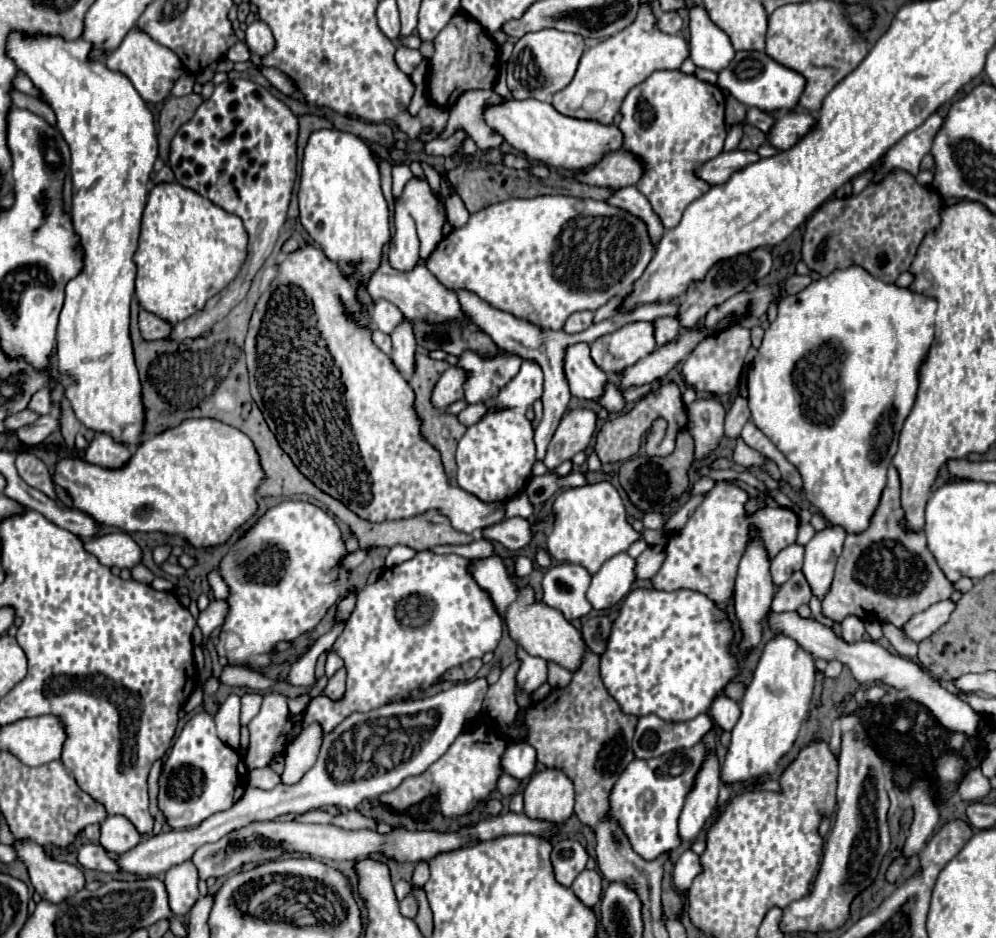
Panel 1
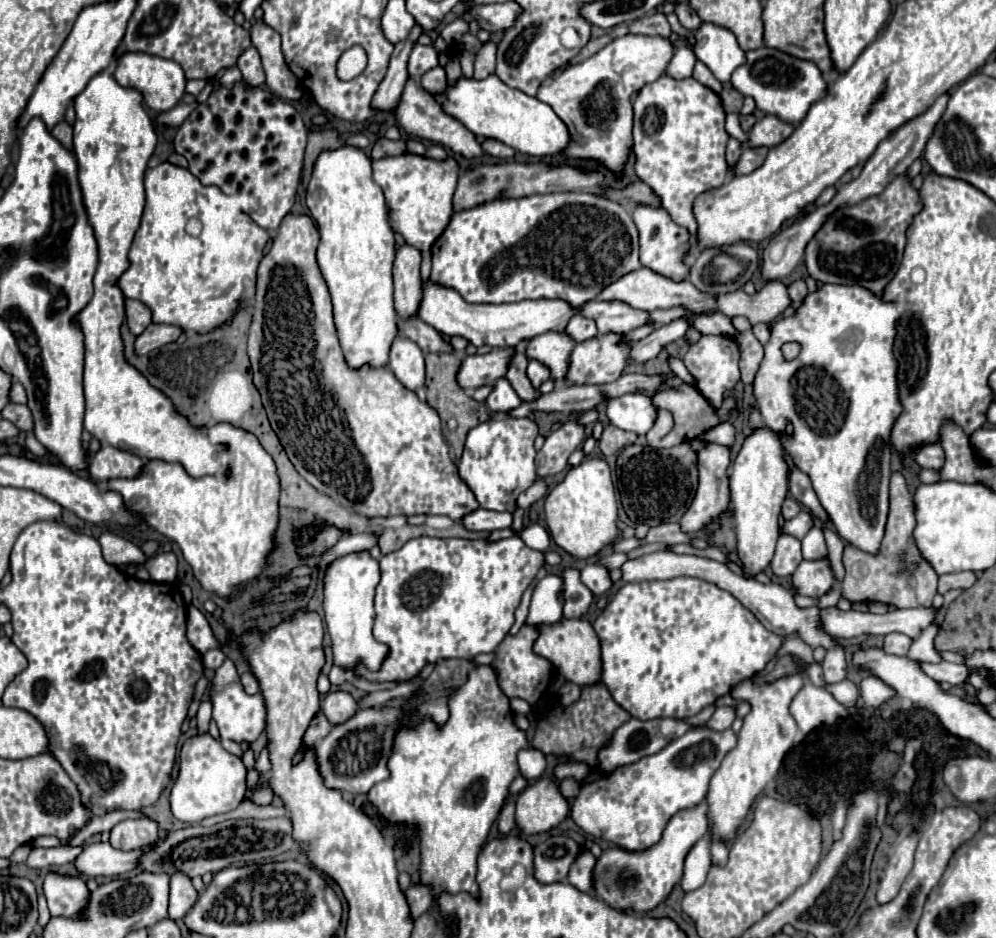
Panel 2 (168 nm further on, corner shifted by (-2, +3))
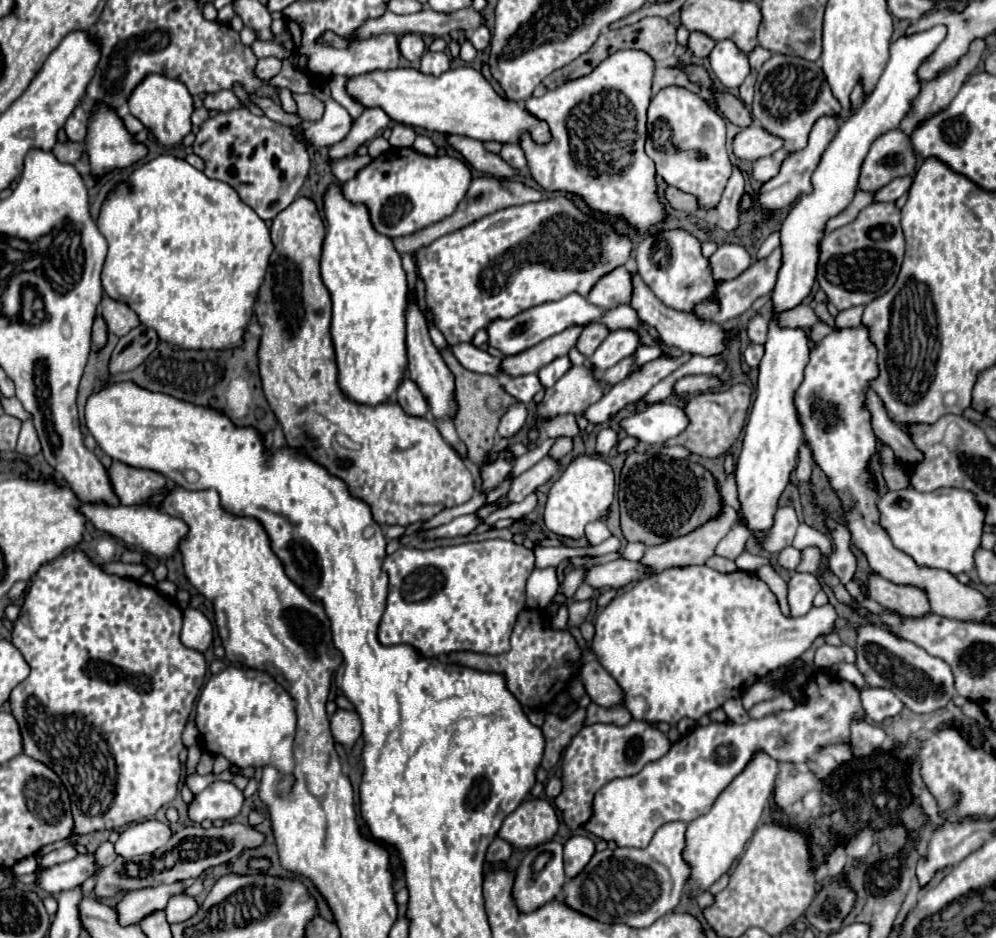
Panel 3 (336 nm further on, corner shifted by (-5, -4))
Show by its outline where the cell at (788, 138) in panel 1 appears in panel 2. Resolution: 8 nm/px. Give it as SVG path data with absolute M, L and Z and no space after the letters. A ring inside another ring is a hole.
M766 115L750 131L750 145L752 147L776 147L784 139L788 139L792 131L794 131L792 123L782 121L776 115Z

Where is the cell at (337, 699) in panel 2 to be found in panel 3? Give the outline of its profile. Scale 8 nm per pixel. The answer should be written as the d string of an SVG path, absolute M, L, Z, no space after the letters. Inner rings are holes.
M337 710L331 716L331 734L341 746L351 748L361 736L361 720L359 720L359 716L355 712Z

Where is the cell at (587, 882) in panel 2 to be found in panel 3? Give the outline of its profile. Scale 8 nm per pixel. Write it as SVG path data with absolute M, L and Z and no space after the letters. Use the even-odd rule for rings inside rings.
M571 836L563 844L563 860L565 860L565 874L577 876L581 868L591 860L595 852L595 844L587 836Z

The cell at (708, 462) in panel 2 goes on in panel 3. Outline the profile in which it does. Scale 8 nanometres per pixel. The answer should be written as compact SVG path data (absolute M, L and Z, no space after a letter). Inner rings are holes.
M723 504L721 516L717 520L709 520L709 524L703 524L701 528L697 528L697 532L691 532L689 536L681 536L677 540L669 540L669 544L659 544L657 548L647 548L643 558L639 560L639 564L643 564L649 572L663 572L667 568L675 568L675 566L687 566L687 564L705 564L707 558L715 556L715 548L719 544L719 540L733 528L733 524L739 522L739 514L729 508L727 504Z

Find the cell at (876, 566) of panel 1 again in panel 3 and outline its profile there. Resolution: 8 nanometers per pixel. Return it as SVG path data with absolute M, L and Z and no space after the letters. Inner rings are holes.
M877 574L869 578L869 598L877 600L883 608L895 610L905 616L923 616L925 612L929 612L929 600L925 592L913 586L893 584Z

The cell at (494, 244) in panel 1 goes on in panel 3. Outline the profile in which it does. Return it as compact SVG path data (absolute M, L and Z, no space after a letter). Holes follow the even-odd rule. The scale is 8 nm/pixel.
M557 196L551 200L509 206L493 212L457 232L437 238L429 246L423 246L419 252L415 252L415 260L417 272L425 282L425 302L433 314L435 326L443 332L445 340L455 346L461 342L471 342L477 330L485 328L497 318L513 318L531 306L549 300L561 300L573 292L587 296L589 288L593 288L593 284L605 272L625 264L629 254L629 238L619 236L609 222L581 214L581 210L577 210L577 206L565 196Z

